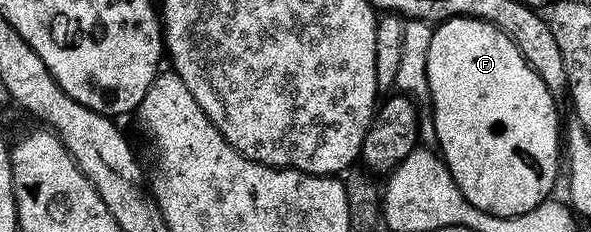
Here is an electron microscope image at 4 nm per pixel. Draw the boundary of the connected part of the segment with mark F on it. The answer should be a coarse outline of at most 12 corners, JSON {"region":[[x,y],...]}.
{"region":[[490,21],[437,23],[435,143],[478,210],[553,195],[562,116]]}

